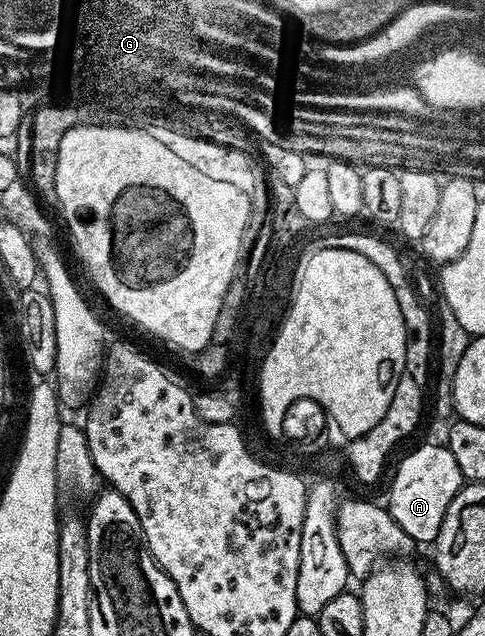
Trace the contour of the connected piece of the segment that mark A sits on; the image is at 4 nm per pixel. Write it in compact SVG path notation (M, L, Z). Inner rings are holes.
M430 443L427 447L418 447L411 455L402 459L402 464L394 471L394 480L390 483L390 503L388 510L391 517L408 533L415 544L433 544L440 533L440 525L444 521L444 513L448 513L448 505L452 505L452 497L464 485L460 465L456 465L456 457L452 457L449 447Z

